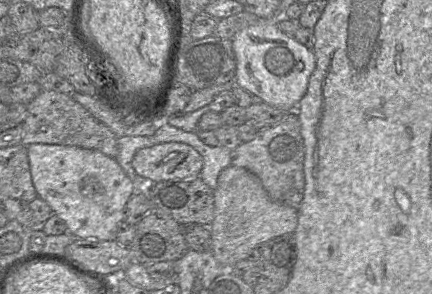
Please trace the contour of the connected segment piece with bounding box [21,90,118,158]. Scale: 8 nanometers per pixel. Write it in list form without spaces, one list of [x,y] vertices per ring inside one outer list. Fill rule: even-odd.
[[[42,90],[40,94],[27,104],[27,116],[22,123],[23,138],[21,144],[33,143],[59,144],[85,149],[95,149],[115,158],[118,154],[117,137],[104,124],[94,118],[72,95]]]

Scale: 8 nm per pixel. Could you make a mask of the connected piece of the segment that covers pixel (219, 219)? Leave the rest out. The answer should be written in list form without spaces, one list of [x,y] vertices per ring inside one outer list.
[[[229,165],[219,175],[214,189],[214,219],[209,226],[211,252],[227,269],[246,260],[259,244],[273,238],[292,235],[298,224],[297,210],[274,202],[260,179],[250,171]]]

